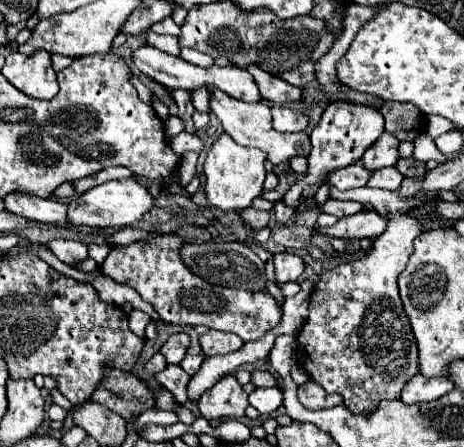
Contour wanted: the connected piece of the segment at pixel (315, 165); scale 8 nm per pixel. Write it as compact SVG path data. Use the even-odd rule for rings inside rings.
M333 101L325 111L321 121L317 123L317 127L313 129L313 133L309 135L311 139L311 153L307 157L309 161L309 173L305 179L297 181L297 185L293 185L287 195L283 197L285 205L297 207L299 205L299 195L301 191L311 185L311 183L323 183L325 175L329 171L353 165L355 161L361 159L361 155L379 139L379 135L383 133L383 119L381 113L373 107L365 107L365 105L357 105L357 103L347 103L347 101Z

